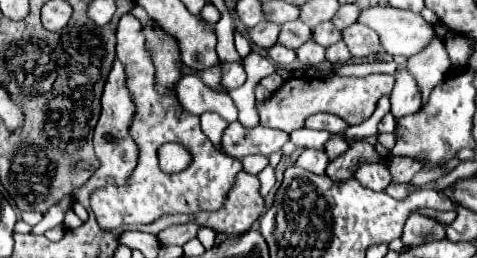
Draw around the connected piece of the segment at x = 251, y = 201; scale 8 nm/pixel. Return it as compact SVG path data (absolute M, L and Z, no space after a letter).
M241 171L225 199L225 207L221 207L221 211L197 213L192 222L207 225L217 233L241 235L251 229L263 209L265 203L261 195L257 195L257 179Z

